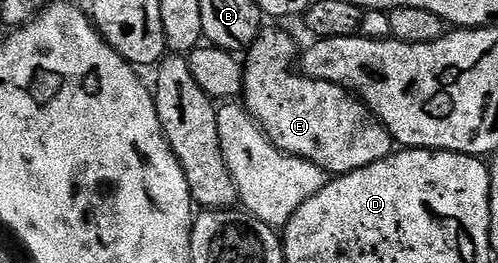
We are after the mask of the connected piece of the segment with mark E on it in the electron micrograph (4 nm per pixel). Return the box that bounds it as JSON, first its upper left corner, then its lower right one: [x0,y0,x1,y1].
[242,28,394,175]

